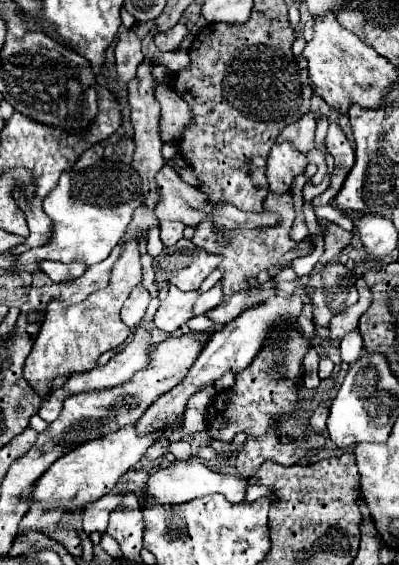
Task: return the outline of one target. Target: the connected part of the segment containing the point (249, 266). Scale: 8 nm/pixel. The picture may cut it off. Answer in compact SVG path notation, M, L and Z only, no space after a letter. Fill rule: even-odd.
M269 193L267 195L267 201L265 201L265 209L267 211L273 211L273 213L279 213L283 217L283 221L279 223L279 227L269 227L269 229L243 229L243 231L227 231L225 235L217 235L211 231L211 225L209 223L203 223L195 235L193 235L193 243L205 251L211 251L211 253L219 253L223 255L223 261L219 265L221 271L225 271L225 277L221 279L223 281L223 293L225 297L223 299L229 299L233 293L237 291L247 291L249 289L249 283L245 281L245 277L255 277L259 271L267 271L271 269L281 255L285 255L287 251L295 249L299 243L293 241L289 237L289 231L291 231L291 225L293 225L293 219L295 219L295 209L293 209L293 199L289 193L283 193L283 195L275 195L275 193ZM221 239L229 239L227 245L221 245Z

